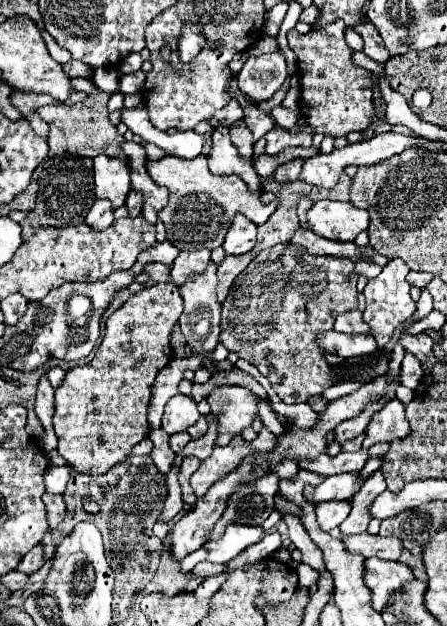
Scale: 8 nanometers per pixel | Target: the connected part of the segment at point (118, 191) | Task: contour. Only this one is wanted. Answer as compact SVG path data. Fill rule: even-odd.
M97 155L93 159L95 197L109 199L113 207L121 207L129 193L129 165L115 157Z

